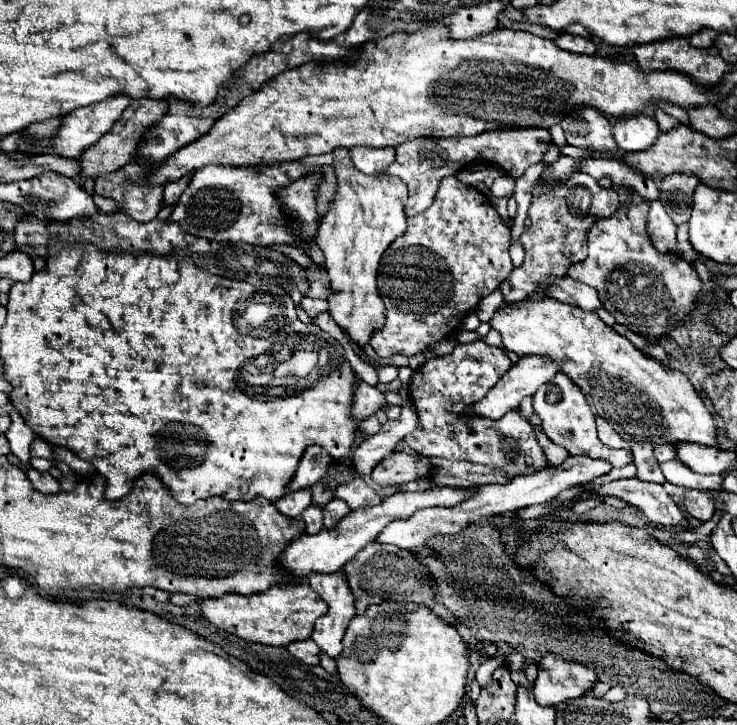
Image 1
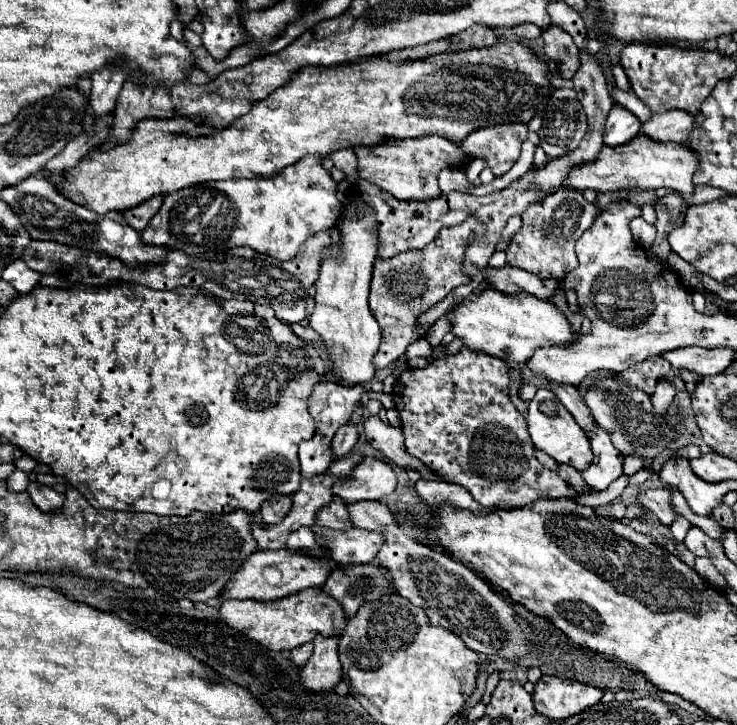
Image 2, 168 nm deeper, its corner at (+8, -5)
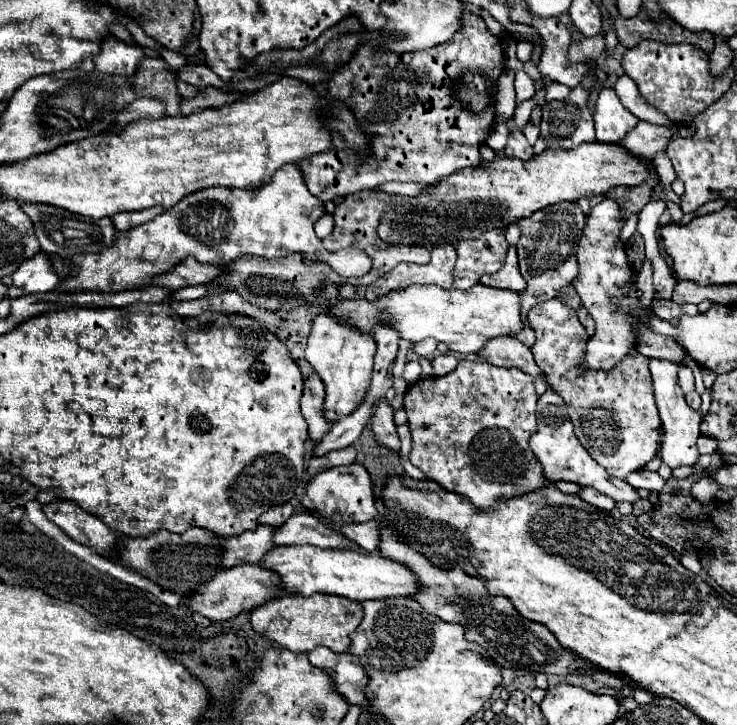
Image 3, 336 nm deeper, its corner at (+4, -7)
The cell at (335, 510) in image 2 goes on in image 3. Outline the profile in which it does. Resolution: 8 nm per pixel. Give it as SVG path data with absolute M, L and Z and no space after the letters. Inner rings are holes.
M370 520L364 524L346 524L340 528L340 532L348 540L358 542L368 552L374 552L378 546L378 524L376 524L376 520Z

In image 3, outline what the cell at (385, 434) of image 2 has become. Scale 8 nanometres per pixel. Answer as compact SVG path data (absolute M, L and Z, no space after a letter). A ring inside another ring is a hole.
M382 398L378 404L376 404L376 410L372 414L372 420L370 420L370 428L372 428L372 434L374 434L374 440L392 450L392 452L398 452L400 450L400 436L396 432L396 426L392 422L394 418L394 410L392 406L388 404L386 398Z

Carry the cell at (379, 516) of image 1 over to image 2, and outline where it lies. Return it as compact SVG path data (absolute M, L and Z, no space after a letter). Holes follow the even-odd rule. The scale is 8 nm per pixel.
M256 550L250 554L250 558L244 560L240 570L236 574L232 574L232 578L224 586L224 590L222 590L224 594L220 594L220 598L224 598L224 600L256 600L256 602L278 600L282 596L300 592L310 586L322 586L330 574L330 566L334 566L334 564L332 564L332 560L326 558L326 552L324 552L324 558L306 558L306 554L292 554L288 550Z

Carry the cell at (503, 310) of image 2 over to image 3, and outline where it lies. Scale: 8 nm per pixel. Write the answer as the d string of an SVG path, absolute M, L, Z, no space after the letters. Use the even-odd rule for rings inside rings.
M434 284L408 286L404 290L394 290L376 302L368 302L366 298L340 300L332 304L330 310L334 316L362 332L372 334L372 328L378 322L386 322L400 332L400 338L410 342L436 338L438 342L448 344L456 354L476 354L484 344L488 344L488 340L498 336L516 336L524 328L524 320L520 316L520 292L488 288L484 284L476 284L470 290L444 290Z

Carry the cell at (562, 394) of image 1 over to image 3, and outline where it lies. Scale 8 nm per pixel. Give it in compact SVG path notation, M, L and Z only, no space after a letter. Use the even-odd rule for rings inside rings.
M546 390L538 398L536 414L538 414L538 430L530 438L530 448L536 454L536 458L540 460L540 464L544 466L544 474L550 480L572 480L572 482L578 482L582 486L594 486L598 492L614 498L616 502L630 502L630 504L634 504L634 502L642 500L636 488L632 488L624 480L608 476L606 470L584 450L584 446L580 444L580 440L574 434L572 422L568 420L566 404L554 390Z

